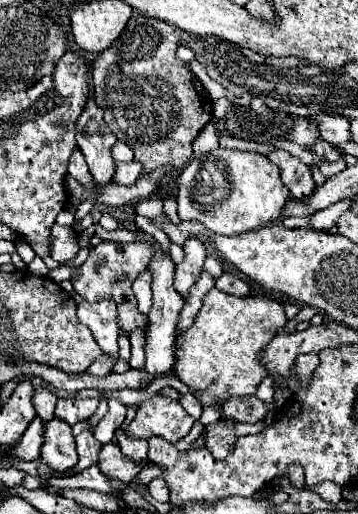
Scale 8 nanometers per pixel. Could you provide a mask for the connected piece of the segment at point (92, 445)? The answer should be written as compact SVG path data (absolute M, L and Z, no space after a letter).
M85 429L81 435L75 437L77 441L77 453L79 453L79 463L71 469L73 473L81 473L85 471L91 463L97 461L97 453L101 449L101 443L93 437L93 433L89 429Z

